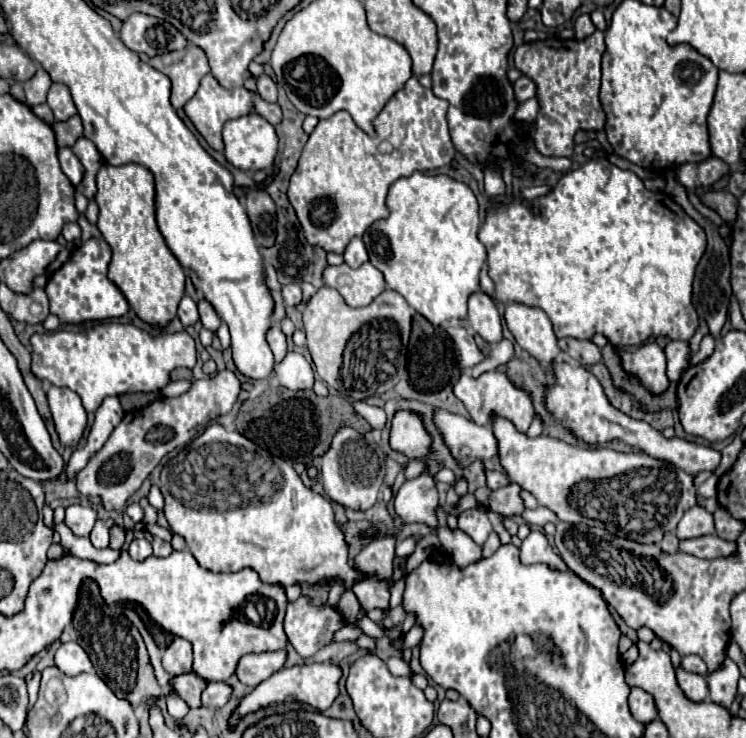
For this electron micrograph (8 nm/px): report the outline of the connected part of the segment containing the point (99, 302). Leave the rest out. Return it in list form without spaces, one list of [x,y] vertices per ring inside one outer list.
[[[89,238],[79,248],[73,250],[71,258],[53,274],[45,286],[51,314],[55,314],[63,324],[83,324],[89,320],[109,320],[121,318],[129,304],[121,290],[107,280],[107,266],[111,260],[111,248],[103,238]]]

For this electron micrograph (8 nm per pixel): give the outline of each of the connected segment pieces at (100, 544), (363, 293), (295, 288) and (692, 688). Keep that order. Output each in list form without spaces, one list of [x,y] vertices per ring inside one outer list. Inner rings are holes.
[[[97,520],[95,522],[95,528],[93,528],[89,540],[91,540],[91,544],[95,548],[107,548],[109,546],[109,528],[105,526],[103,520]]]
[[[365,262],[361,268],[349,268],[347,264],[329,266],[323,272],[323,282],[335,288],[349,306],[371,304],[387,286],[383,274],[371,262]]]
[[[287,284],[283,286],[283,300],[287,306],[297,306],[301,302],[301,288],[299,284]]]
[[[679,668],[677,670],[677,682],[679,682],[681,690],[685,692],[685,696],[693,702],[703,702],[709,694],[705,676],[699,676],[699,674],[693,674],[693,672],[687,672],[687,670]]]

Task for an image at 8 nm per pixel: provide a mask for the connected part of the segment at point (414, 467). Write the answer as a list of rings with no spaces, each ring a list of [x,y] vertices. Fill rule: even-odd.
[[[411,460],[411,462],[405,466],[405,478],[407,478],[407,480],[417,478],[417,476],[423,474],[425,470],[427,470],[427,468],[425,468],[423,462],[419,462],[419,460]]]

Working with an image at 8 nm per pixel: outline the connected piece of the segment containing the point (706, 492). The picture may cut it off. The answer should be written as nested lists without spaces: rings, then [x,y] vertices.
[[[711,475],[706,481],[697,487],[697,492],[705,498],[714,497],[717,495],[717,484],[719,478],[716,475]]]

